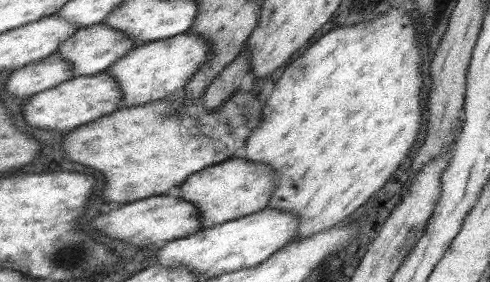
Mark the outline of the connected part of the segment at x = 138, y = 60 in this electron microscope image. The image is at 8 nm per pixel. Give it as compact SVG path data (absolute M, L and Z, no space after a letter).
M182 33L167 39L144 43L128 51L122 59L116 60L106 69L108 75L116 80L122 93L120 108L142 106L157 100L166 100L182 92L192 75L210 56L206 39L194 33Z

